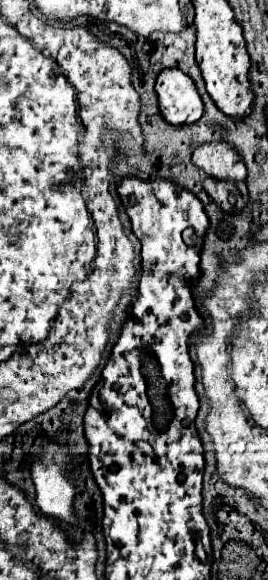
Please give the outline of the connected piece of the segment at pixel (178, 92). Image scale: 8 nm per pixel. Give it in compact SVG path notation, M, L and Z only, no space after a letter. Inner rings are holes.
M167 68L155 84L163 118L173 126L193 124L203 114L203 102L195 82L179 68Z

